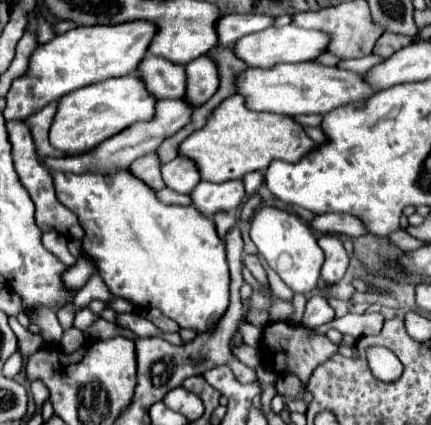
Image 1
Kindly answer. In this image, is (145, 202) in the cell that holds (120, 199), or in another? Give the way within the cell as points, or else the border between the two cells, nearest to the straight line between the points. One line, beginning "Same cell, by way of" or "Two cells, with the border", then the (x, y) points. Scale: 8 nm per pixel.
Same cell, by way of (133, 202)

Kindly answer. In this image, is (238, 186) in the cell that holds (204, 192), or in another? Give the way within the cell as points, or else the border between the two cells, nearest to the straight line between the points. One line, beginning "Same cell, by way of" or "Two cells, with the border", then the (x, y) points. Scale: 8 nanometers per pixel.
Same cell, by way of (215, 189)

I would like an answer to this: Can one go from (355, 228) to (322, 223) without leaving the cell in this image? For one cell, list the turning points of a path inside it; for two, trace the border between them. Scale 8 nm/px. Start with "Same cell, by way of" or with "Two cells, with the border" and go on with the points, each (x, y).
Same cell, by way of (339, 224)

